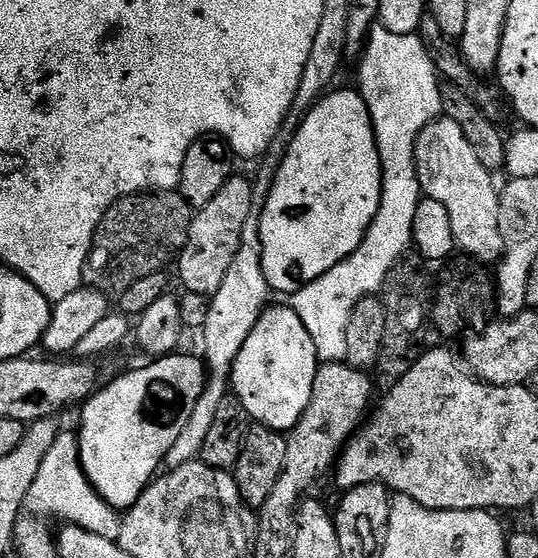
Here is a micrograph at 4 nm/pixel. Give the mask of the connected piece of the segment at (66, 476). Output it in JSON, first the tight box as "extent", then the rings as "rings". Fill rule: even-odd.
{"extent":[24,430,120,535],"rings":[[[73,430],[59,433],[52,449],[48,449],[48,457],[44,457],[40,473],[36,473],[36,481],[32,481],[32,489],[26,495],[24,507],[27,512],[30,510],[42,519],[63,519],[63,524],[83,527],[97,535],[107,534],[117,528],[120,522],[115,508],[109,507],[86,479],[82,462],[78,459],[78,436]]]}

